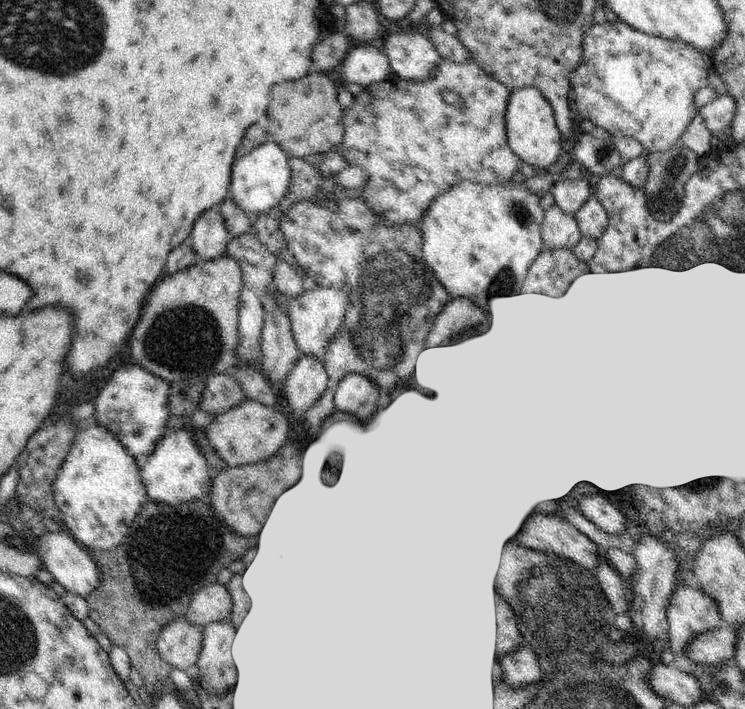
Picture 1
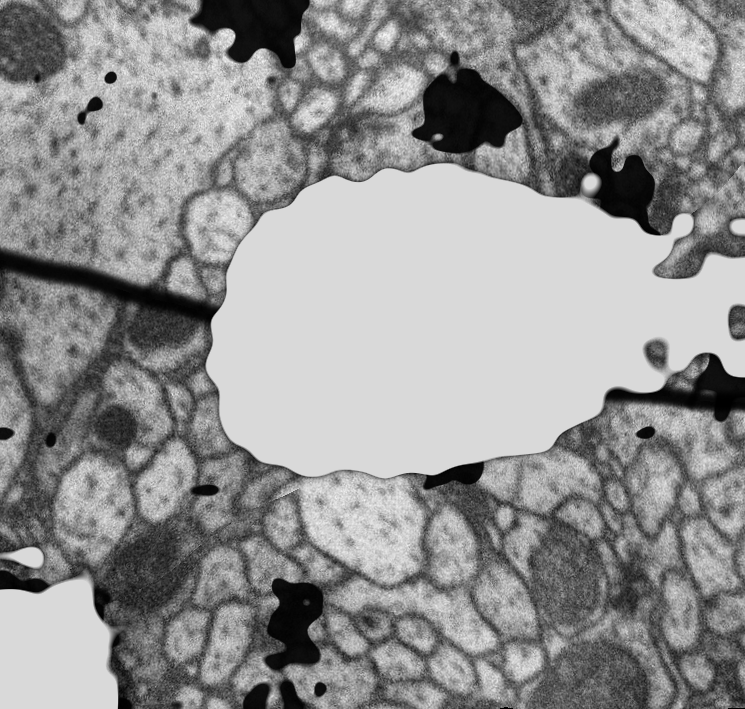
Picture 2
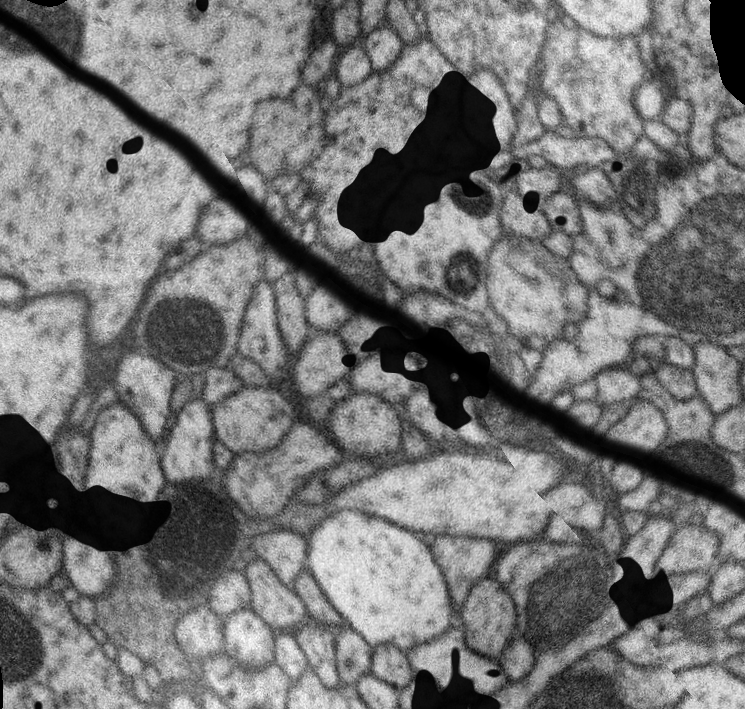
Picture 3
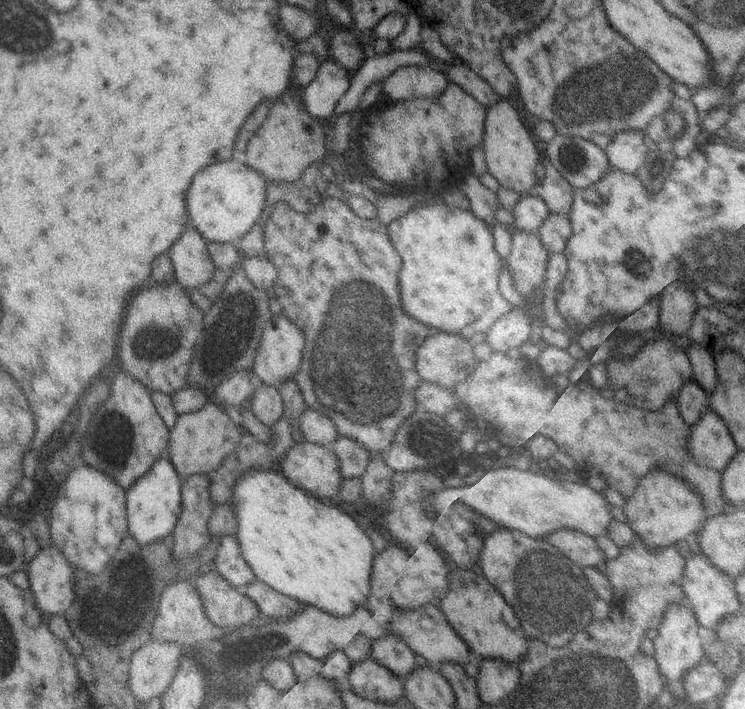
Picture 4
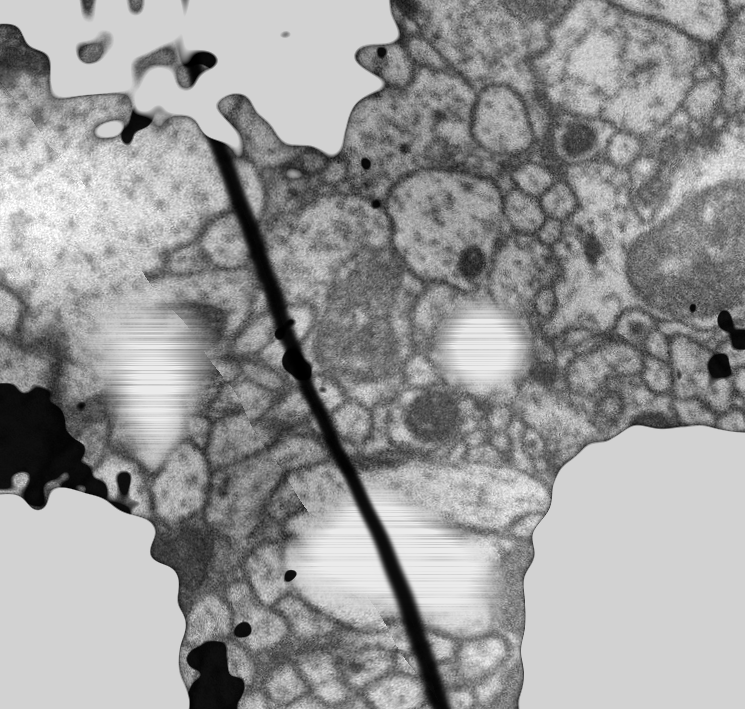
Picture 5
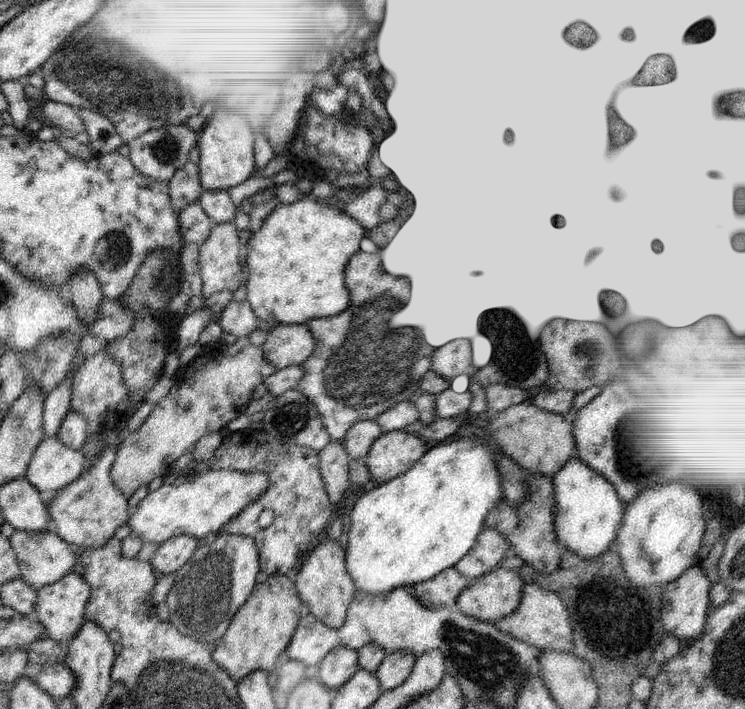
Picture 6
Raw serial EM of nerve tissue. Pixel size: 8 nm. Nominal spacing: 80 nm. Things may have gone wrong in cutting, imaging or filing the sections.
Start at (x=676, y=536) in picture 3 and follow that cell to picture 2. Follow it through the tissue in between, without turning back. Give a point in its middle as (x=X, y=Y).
(x=681, y=605)

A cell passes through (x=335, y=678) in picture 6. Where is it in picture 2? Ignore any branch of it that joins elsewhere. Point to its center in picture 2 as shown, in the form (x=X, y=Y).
(x=416, y=632)

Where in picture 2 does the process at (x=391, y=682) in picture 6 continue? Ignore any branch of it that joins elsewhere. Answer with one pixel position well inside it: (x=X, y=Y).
(x=343, y=634)

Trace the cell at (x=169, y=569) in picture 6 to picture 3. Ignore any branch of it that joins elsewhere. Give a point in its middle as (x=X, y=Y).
(x=560, y=504)

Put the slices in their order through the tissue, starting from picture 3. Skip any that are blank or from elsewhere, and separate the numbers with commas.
3, 1, 5, 2, 4, 6

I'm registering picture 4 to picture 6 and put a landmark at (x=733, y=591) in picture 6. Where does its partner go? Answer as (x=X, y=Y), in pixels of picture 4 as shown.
(x=0, y=576)

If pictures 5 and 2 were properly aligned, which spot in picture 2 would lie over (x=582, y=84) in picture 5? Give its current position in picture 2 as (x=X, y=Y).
(x=575, y=103)

